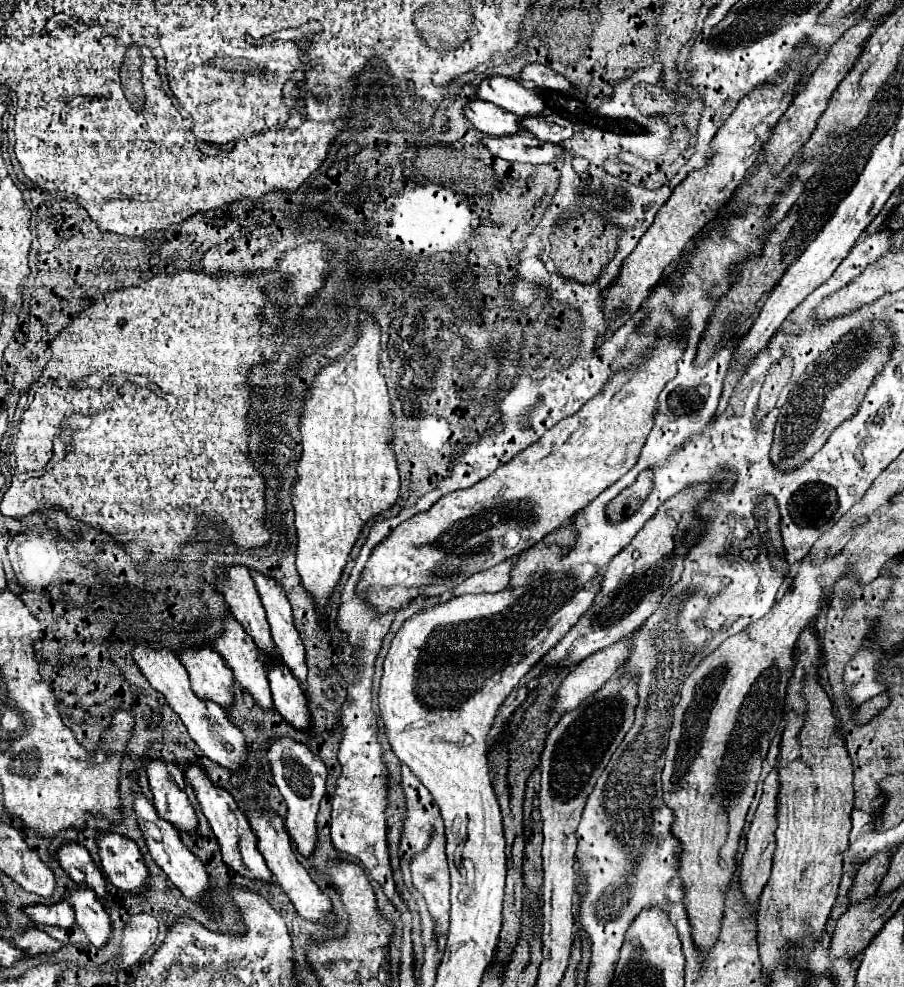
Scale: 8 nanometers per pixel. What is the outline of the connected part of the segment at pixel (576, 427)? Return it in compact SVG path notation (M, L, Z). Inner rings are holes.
M669 336L659 338L649 358L645 358L639 366L609 376L603 390L585 402L577 414L557 422L543 434L543 438L519 452L511 462L499 466L491 476L475 486L443 496L431 506L429 512L417 514L415 518L403 522L369 556L367 568L359 582L359 588L367 590L367 600L377 606L377 612L383 614L391 608L401 608L403 602L411 602L419 594L441 596L443 592L459 586L469 574L487 570L521 554L523 550L529 550L549 532L569 522L607 486L617 482L635 466L645 438L653 428L653 416L659 410L659 392L677 376L677 360L683 356L683 352L685 340Z

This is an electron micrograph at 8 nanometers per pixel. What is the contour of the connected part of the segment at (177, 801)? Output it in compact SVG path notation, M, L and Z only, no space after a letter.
M147 762L147 770L159 818L173 824L179 832L195 834L199 820L185 794L184 773L177 766L167 766L167 762Z

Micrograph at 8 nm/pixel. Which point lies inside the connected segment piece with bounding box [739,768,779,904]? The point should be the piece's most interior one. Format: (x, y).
(755, 868)

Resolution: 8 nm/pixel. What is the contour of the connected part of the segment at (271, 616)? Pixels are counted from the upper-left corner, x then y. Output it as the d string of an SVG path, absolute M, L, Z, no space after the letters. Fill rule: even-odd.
M253 572L253 580L261 596L261 602L267 610L267 620L271 626L271 634L273 634L279 658L291 670L291 674L295 674L295 678L299 680L299 686L303 686L305 690L307 688L305 646L299 638L299 632L293 626L291 604L283 594L281 586L273 578Z

